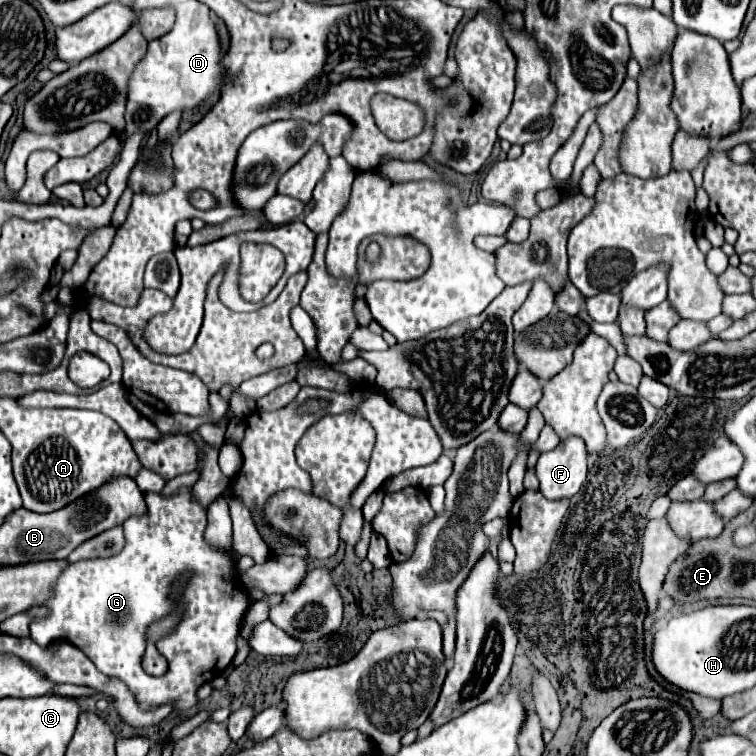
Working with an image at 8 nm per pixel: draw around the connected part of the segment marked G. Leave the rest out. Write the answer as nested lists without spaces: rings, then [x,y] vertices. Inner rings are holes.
[[[180,487],[174,495],[164,495],[164,493],[146,493],[144,495],[146,499],[146,513],[144,515],[134,515],[130,517],[128,521],[124,521],[124,531],[126,531],[126,547],[122,549],[122,553],[118,553],[116,557],[108,557],[108,559],[92,559],[92,561],[78,561],[74,565],[68,565],[58,581],[56,581],[56,591],[44,601],[44,603],[52,603],[52,617],[34,617],[34,635],[32,639],[38,639],[42,643],[46,641],[68,641],[72,645],[76,645],[78,649],[82,649],[90,659],[92,663],[98,667],[98,671],[102,671],[104,675],[110,675],[110,677],[120,677],[122,681],[126,681],[130,685],[130,689],[136,689],[136,699],[138,703],[144,707],[144,709],[150,709],[150,707],[158,707],[162,703],[176,703],[176,709],[188,709],[192,705],[196,705],[196,689],[206,683],[206,681],[212,681],[214,677],[222,675],[224,669],[232,663],[234,655],[236,655],[236,639],[238,639],[238,633],[240,633],[240,625],[242,625],[242,619],[250,607],[250,599],[248,599],[248,591],[244,587],[244,583],[236,577],[236,559],[234,555],[228,551],[228,549],[220,549],[220,547],[214,547],[210,545],[206,539],[204,539],[204,529],[206,529],[206,509],[196,501],[196,497],[192,495],[192,487]],[[176,609],[180,609],[180,621],[176,623],[176,627],[166,633],[164,637],[160,637],[156,641],[156,647],[158,651],[168,659],[168,671],[166,675],[162,677],[150,677],[144,673],[144,669],[140,667],[140,661],[142,661],[142,655],[144,655],[144,649],[146,649],[146,643],[148,643],[148,627],[168,615],[172,615]]]

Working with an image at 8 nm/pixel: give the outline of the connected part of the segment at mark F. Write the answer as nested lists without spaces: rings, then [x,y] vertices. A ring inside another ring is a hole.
[[[570,437],[556,449],[540,453],[536,463],[540,493],[550,501],[574,497],[586,481],[586,457],[580,437]]]

